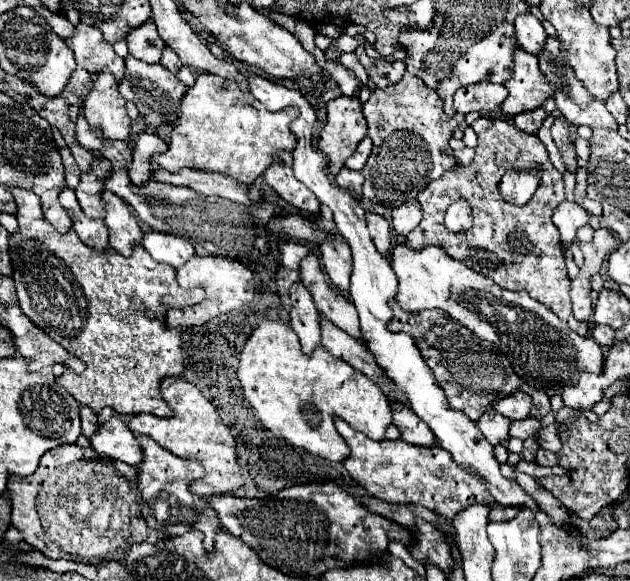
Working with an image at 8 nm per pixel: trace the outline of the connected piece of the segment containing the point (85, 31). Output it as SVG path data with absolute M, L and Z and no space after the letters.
M79 24L75 30L75 36L65 40L65 44L73 50L75 60L81 68L85 68L89 74L99 74L103 70L109 70L117 82L125 76L125 60L119 58L111 44L103 40L99 28L91 28L87 24Z

